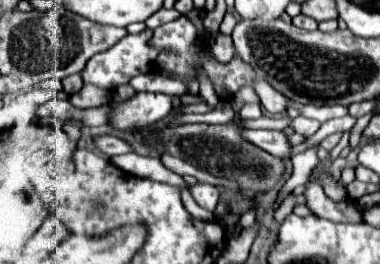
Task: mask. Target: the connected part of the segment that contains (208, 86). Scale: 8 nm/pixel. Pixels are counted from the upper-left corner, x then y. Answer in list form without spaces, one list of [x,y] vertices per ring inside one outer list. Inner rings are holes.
[[[199,71],[199,95],[204,99],[206,104],[208,104],[210,107],[216,107],[219,103],[219,98],[217,97],[213,84],[207,77],[205,77],[205,74],[203,71]]]

